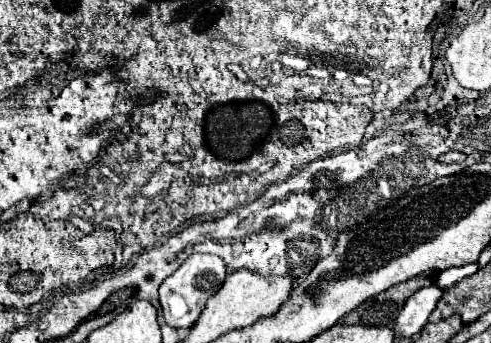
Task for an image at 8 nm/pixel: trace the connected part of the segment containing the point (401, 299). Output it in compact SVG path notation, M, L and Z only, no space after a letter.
M436 271L422 273L422 277L414 277L414 281L406 281L402 285L394 285L394 289L386 289L386 293L380 293L378 297L372 297L370 301L358 305L354 313L348 313L344 317L346 325L388 325L394 321L408 301L418 289L430 285L436 281Z

